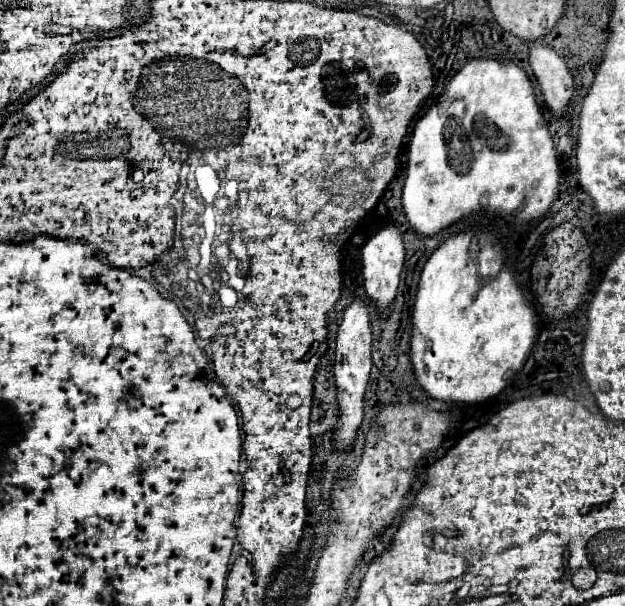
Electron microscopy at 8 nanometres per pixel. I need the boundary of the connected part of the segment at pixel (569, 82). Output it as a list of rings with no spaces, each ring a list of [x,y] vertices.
[[[543,40],[529,42],[529,64],[535,72],[545,104],[555,118],[563,118],[575,96],[575,80],[565,60]]]

